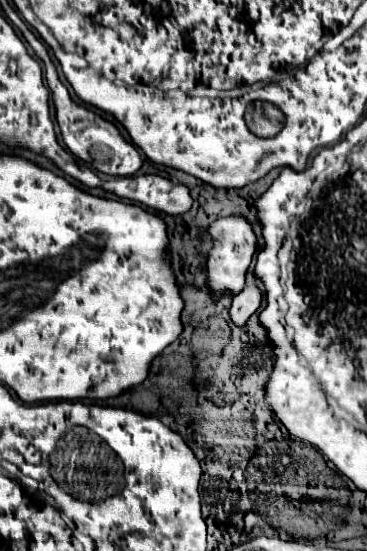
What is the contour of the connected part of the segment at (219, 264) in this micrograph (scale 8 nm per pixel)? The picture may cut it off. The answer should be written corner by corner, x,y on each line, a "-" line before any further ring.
238,215
238,219
224,217
224,219
214,221
206,229
206,233
210,235
212,241
216,241
206,257
206,287
210,291
210,297
214,301
218,301
226,295
234,297
244,289
244,277
246,277
246,271
256,253
256,235
254,235
250,223
244,221
240,215

